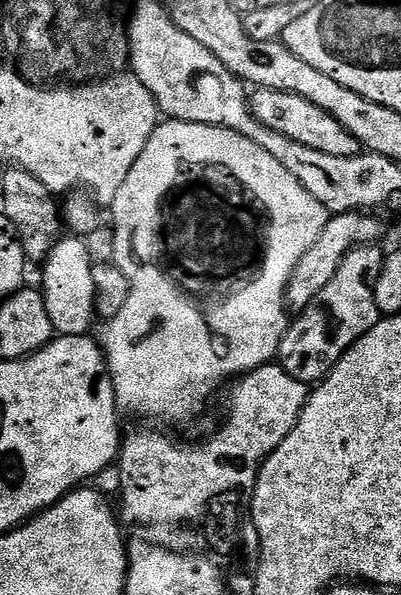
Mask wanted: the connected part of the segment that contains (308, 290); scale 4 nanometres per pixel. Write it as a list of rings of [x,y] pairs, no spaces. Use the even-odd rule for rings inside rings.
[[[361,210],[346,211],[328,218],[325,229],[321,229],[321,237],[317,237],[317,241],[313,241],[313,245],[309,245],[309,250],[301,256],[301,261],[297,261],[297,269],[293,269],[293,273],[289,277],[285,300],[288,312],[304,311],[311,304],[313,297],[317,297],[317,293],[321,293],[321,289],[325,289],[325,285],[329,285],[329,281],[333,281],[333,273],[337,273],[339,263],[347,252],[355,247],[366,247],[380,242],[379,238],[383,235],[383,223],[375,215],[378,214]]]

